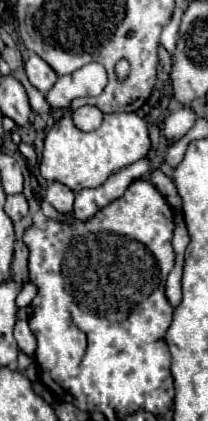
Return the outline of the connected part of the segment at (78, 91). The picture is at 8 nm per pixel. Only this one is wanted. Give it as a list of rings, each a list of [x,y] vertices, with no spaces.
[[[90,62],[68,76],[58,76],[56,84],[46,94],[46,100],[52,108],[68,108],[74,98],[98,96],[106,84],[108,74],[104,66]]]

